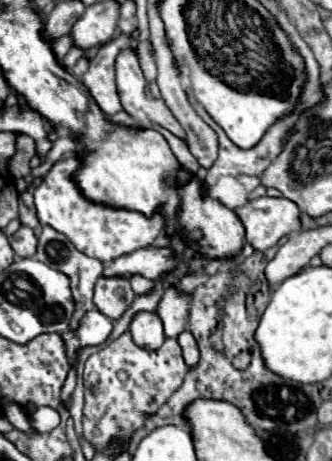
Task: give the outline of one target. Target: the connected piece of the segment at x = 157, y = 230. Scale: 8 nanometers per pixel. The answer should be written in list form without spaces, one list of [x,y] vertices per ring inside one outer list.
[[[84,150],[72,152],[66,160],[60,160],[44,176],[42,184],[34,190],[34,202],[42,226],[52,226],[62,232],[80,252],[86,256],[98,258],[100,262],[110,262],[118,256],[130,254],[134,250],[154,244],[154,240],[164,232],[166,218],[160,212],[154,212],[150,218],[142,212],[132,212],[126,208],[112,208],[104,204],[90,202],[74,182],[74,172],[82,166]]]

